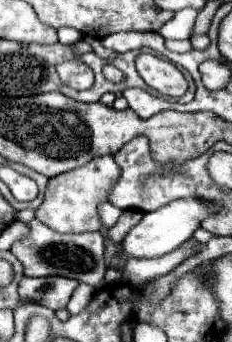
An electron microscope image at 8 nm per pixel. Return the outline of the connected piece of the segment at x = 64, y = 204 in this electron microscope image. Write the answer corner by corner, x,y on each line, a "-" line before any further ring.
102,156
102,158
94,158
90,164
86,164
82,168
54,176
48,182
44,202
36,212
36,220
40,220
48,228
62,232
62,234
100,230
104,224
98,218
98,204
108,200
112,186
120,178
120,172
122,170
118,170
118,164
114,162
112,156

